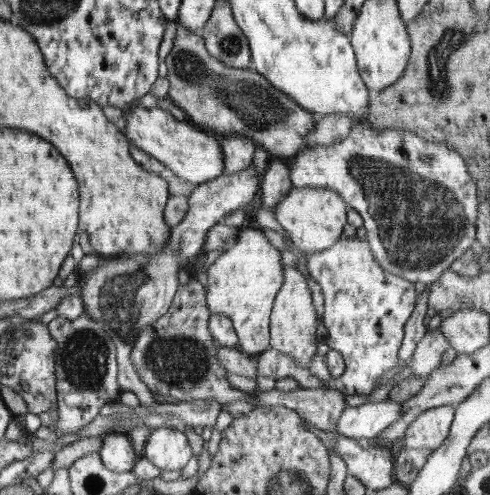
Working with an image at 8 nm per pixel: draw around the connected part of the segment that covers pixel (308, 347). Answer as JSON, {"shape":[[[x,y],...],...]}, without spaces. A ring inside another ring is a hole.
{"shape":[[[284,266],[282,275],[284,275],[284,284],[274,298],[270,314],[270,346],[272,349],[292,356],[302,368],[309,368],[310,362],[316,354],[316,348],[318,348],[316,330],[319,317],[312,305],[312,292],[308,288],[304,275],[297,268]]]}

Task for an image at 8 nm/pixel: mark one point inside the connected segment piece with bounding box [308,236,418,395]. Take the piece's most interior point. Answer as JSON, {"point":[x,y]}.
{"point":[366,308]}

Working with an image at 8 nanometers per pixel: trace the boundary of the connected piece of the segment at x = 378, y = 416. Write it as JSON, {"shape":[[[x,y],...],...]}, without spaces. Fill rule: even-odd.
{"shape":[[[402,401],[367,402],[345,407],[336,422],[340,435],[351,439],[374,438],[402,418]]]}

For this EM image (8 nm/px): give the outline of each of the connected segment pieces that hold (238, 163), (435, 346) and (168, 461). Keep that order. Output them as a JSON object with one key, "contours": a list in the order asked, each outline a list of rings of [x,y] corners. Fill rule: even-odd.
{"contours":[[[[226,136],[221,138],[225,155],[222,176],[231,176],[252,164],[257,145],[244,136]]],[[[440,327],[434,330],[427,329],[426,335],[418,341],[415,352],[412,354],[412,374],[418,377],[427,377],[434,369],[441,365],[442,353],[450,348],[450,343]]],[[[159,427],[153,430],[142,452],[159,470],[182,470],[192,458],[192,448],[186,434],[174,427]]]]}

